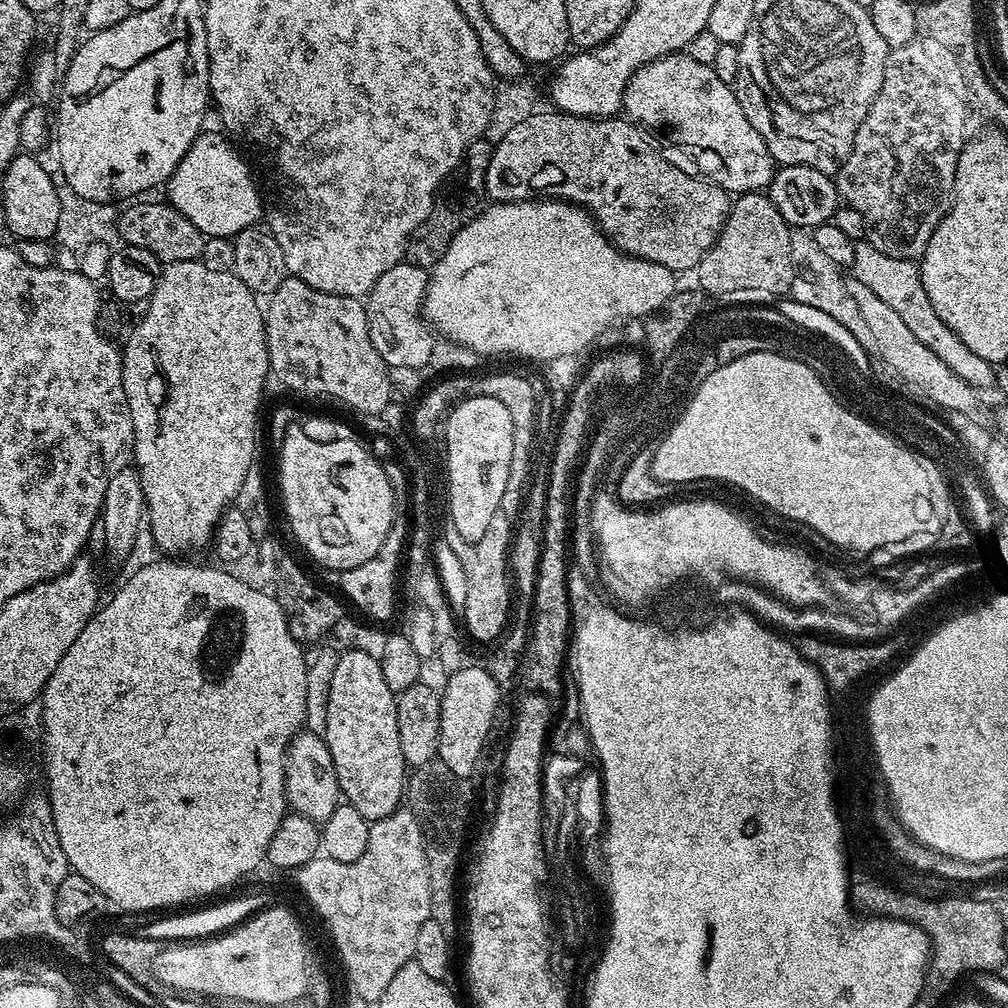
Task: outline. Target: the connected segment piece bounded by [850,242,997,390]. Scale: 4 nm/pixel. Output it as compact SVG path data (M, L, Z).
M860 242L854 250L850 272L854 279L862 282L862 286L874 290L874 294L878 294L878 298L882 298L886 306L892 307L902 317L902 322L910 326L914 338L918 338L922 346L928 346L934 354L938 354L938 358L942 358L942 362L946 362L946 366L950 366L950 370L958 374L958 378L977 390L996 384L997 369L993 364L986 362L986 358L978 358L978 354L974 354L974 350L970 350L970 346L966 346L966 342L962 342L962 338L958 338L958 334L954 334L954 330L950 330L950 326L946 326L946 322L942 322L942 318L934 314L934 306L930 306L930 298L926 298L920 266L916 260L890 258L890 254L882 254L882 250L872 244Z

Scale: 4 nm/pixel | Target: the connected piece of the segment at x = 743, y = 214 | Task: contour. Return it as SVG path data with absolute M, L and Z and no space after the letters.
M763 191L741 192L732 201L732 211L710 250L694 269L695 283L705 297L721 296L740 305L767 305L788 296L792 285L793 229L778 214L778 206Z

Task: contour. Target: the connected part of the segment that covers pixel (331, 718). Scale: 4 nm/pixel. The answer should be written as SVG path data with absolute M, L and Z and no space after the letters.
M355 646L339 653L330 681L323 734L338 778L341 797L369 822L386 818L406 796L406 765L398 746L397 693L386 686L375 655Z

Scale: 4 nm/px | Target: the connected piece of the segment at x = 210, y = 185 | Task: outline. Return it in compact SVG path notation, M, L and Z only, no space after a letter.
M201 131L190 146L190 150L186 150L182 162L178 162L174 174L168 179L166 185L166 191L168 191L166 200L182 214L186 214L186 218L190 218L190 222L194 222L194 226L198 226L198 230L202 230L205 237L234 238L242 230L253 227L259 221L256 220L259 216L261 219L260 192L256 189L256 180L252 177L247 162L232 149L233 141L219 131L217 131L218 133L208 131Z

